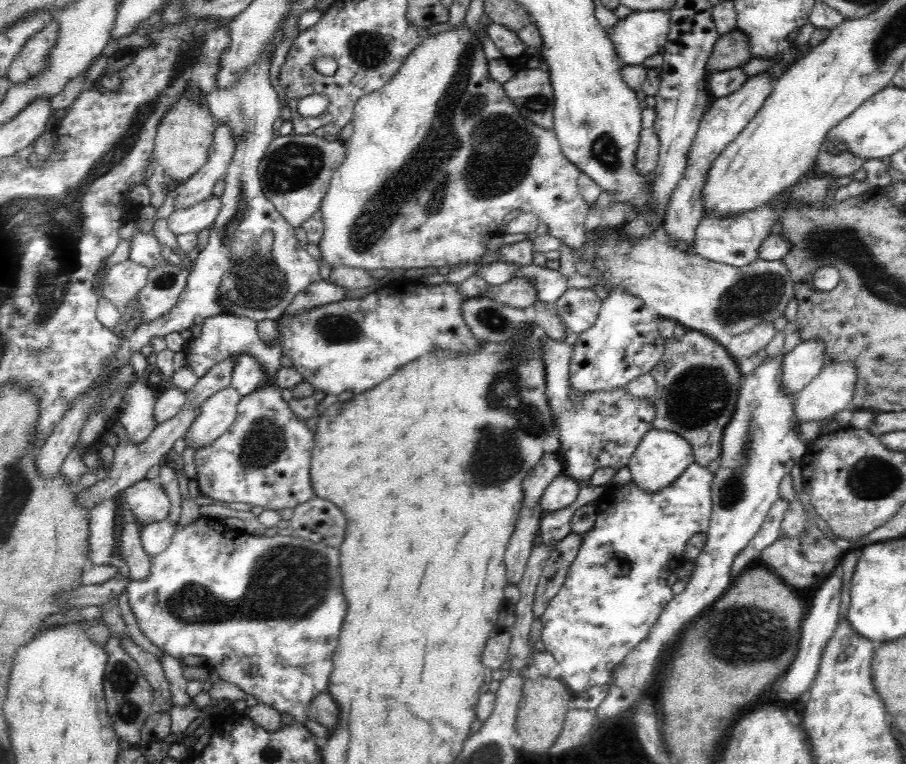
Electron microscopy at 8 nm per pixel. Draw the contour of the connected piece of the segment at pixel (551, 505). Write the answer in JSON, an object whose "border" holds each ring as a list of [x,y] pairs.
{"border":[[[564,474],[559,475],[545,489],[538,506],[548,513],[564,508],[574,502],[580,488],[580,484],[575,480]]]}

